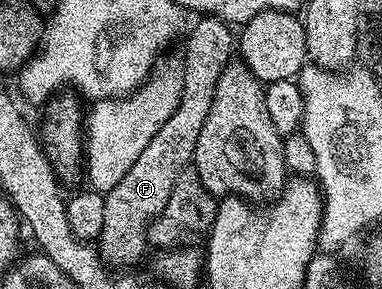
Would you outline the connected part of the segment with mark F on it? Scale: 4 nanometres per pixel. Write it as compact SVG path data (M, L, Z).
M213 17L199 18L199 23L194 28L189 28L190 36L186 39L186 60L182 63L180 78L182 81L182 96L176 105L176 113L156 129L156 137L144 145L140 157L136 157L132 169L124 173L124 178L110 191L105 192L104 201L104 227L100 229L100 237L96 240L99 255L103 263L111 269L130 269L133 263L142 259L142 254L148 251L146 234L150 223L168 205L172 197L172 189L176 185L176 177L185 167L191 166L196 141L200 137L200 129L204 129L204 121L208 121L208 109L212 109L212 97L216 93L216 83L220 81L220 73L228 66L236 55L236 31L231 24L222 19Z

